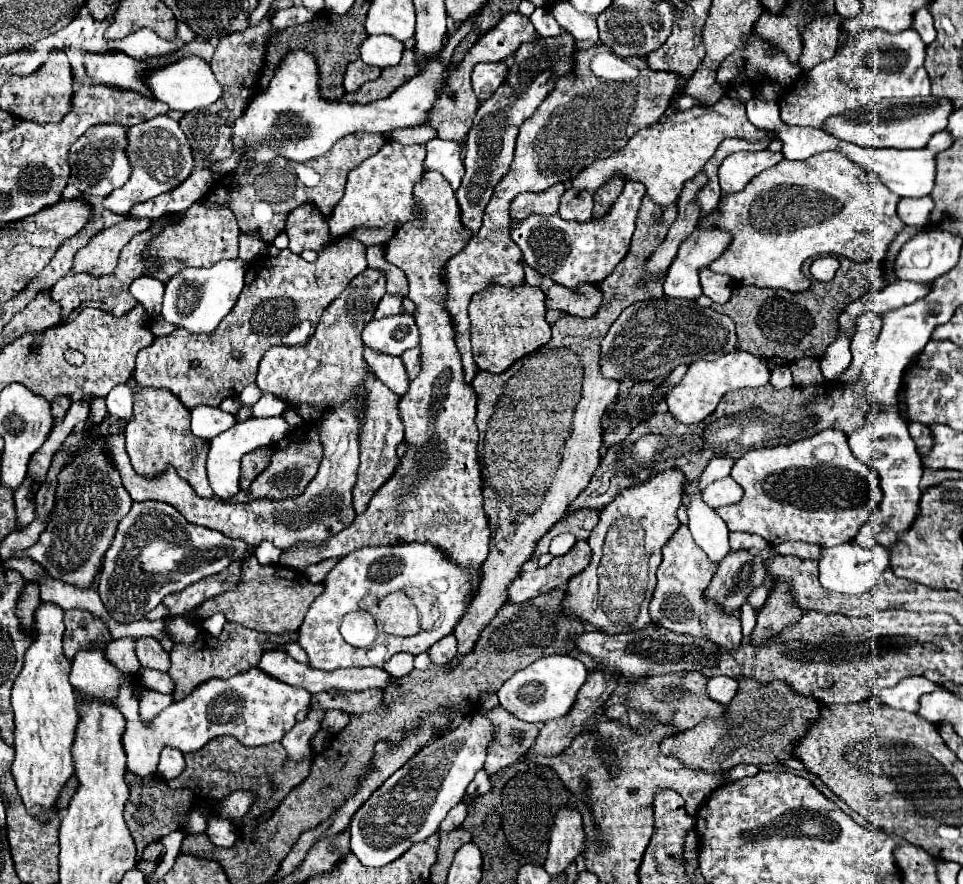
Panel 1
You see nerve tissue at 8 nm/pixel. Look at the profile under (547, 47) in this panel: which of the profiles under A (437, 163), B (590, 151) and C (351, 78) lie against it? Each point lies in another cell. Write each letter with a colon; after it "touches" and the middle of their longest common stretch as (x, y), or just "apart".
A: touches (462, 169)
B: touches (517, 138)
C: apart

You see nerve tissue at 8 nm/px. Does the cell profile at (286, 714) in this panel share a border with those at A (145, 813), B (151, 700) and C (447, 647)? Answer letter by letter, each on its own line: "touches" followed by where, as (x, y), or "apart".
A: touches (138, 775)
B: touches (154, 715)
C: apart

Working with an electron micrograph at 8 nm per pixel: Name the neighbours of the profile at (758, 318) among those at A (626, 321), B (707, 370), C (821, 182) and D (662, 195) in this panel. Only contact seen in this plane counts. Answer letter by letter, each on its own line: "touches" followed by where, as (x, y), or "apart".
A: touches (731, 319)
B: touches (753, 354)
C: touches (772, 288)
D: apart

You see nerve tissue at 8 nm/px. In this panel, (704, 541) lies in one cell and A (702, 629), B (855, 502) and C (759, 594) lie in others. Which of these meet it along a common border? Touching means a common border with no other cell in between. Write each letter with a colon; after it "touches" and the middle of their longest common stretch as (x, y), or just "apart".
A: touches (699, 546)
B: touches (721, 519)
C: apart

